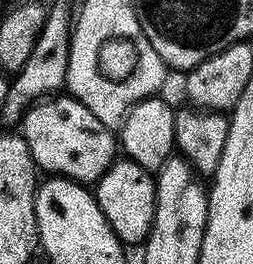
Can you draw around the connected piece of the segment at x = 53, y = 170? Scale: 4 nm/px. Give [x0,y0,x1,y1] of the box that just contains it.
[22,95,118,185]

